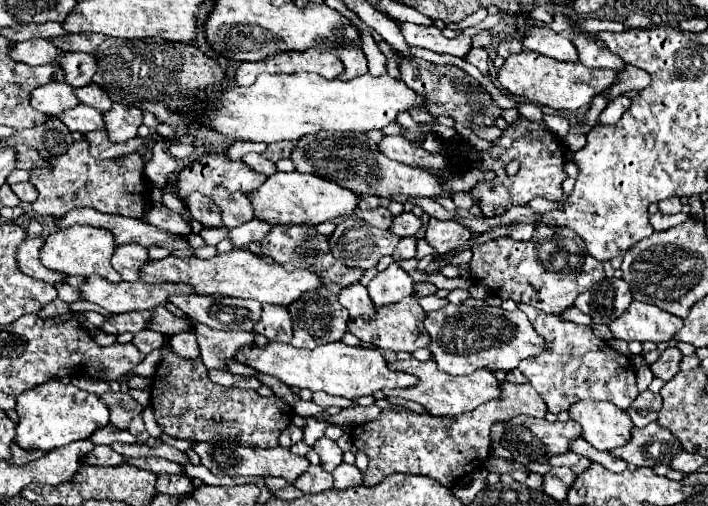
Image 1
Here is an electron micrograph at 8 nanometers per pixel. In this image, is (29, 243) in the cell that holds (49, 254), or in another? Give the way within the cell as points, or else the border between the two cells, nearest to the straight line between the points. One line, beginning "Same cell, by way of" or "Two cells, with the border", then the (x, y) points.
Two cells, with the border (45, 239), (44, 245), (40, 248), (42, 264), (50, 270), (67, 275)

